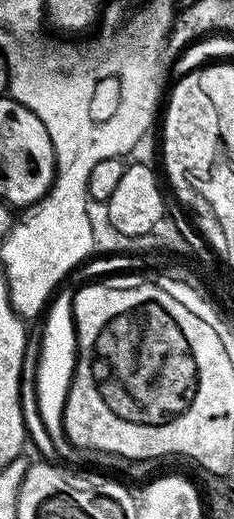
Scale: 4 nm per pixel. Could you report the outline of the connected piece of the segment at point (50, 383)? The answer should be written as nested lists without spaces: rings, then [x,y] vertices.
[[[56,296],[46,310],[47,322],[43,325],[43,342],[39,345],[39,362],[35,365],[35,405],[39,408],[39,421],[51,441],[63,441],[63,412],[67,406],[67,392],[71,390],[71,376],[75,373],[77,342],[75,318],[70,296]]]

